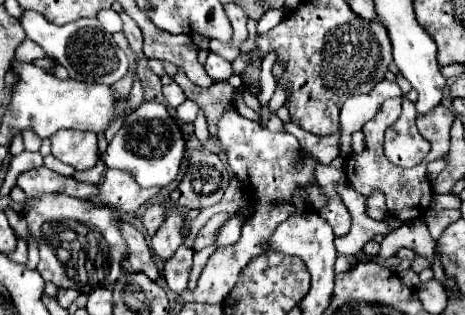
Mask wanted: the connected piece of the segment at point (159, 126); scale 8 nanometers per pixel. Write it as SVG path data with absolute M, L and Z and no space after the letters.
M143 102L131 116L125 118L121 130L105 152L107 168L121 168L129 172L141 188L167 186L177 174L185 156L185 138L179 124L169 116L167 106L161 102Z

